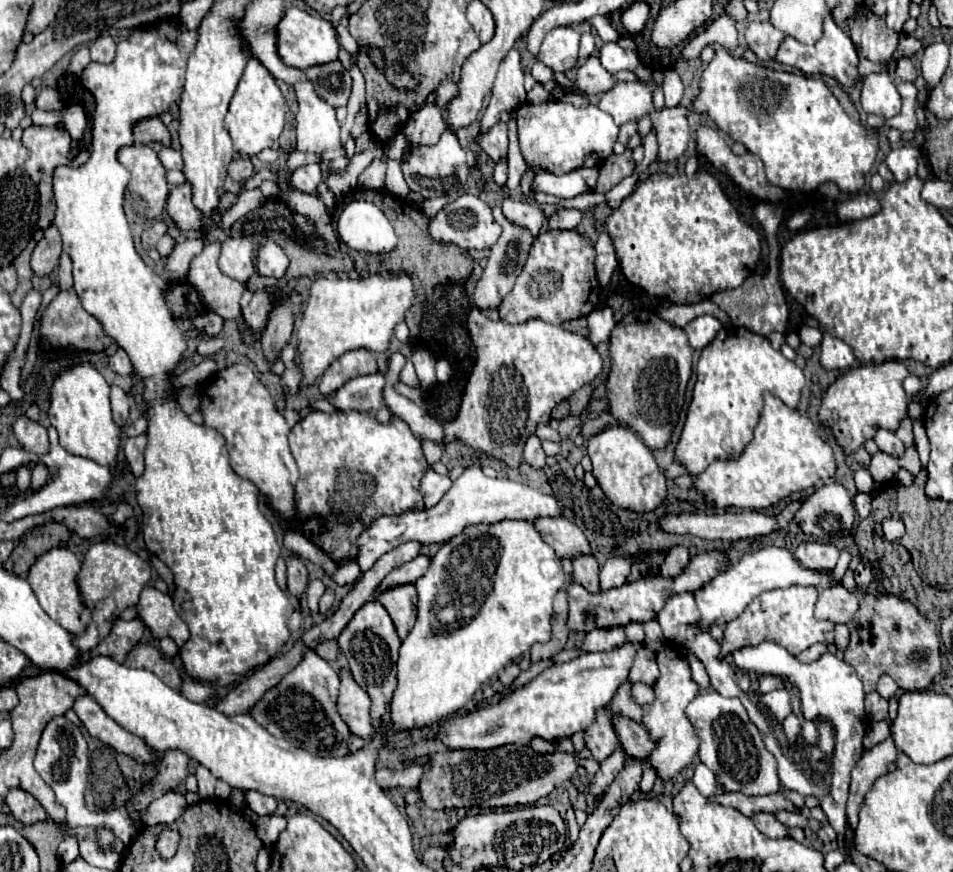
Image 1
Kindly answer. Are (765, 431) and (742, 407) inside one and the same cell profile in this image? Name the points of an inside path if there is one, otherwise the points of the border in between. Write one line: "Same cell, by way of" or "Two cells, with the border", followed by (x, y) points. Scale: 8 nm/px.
Two cells, with the border (745, 450), (746, 446), (754, 439), (753, 433), (756, 426), (760, 423), (765, 397), (769, 395)

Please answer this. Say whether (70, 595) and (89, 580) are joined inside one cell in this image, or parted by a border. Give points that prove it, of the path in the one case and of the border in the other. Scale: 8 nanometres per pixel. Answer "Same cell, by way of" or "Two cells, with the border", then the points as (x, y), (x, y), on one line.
Two cells, with the border (75, 635), (85, 634), (89, 623), (93, 620), (92, 611), (83, 601), (78, 584), (78, 576), (82, 571), (82, 558)

